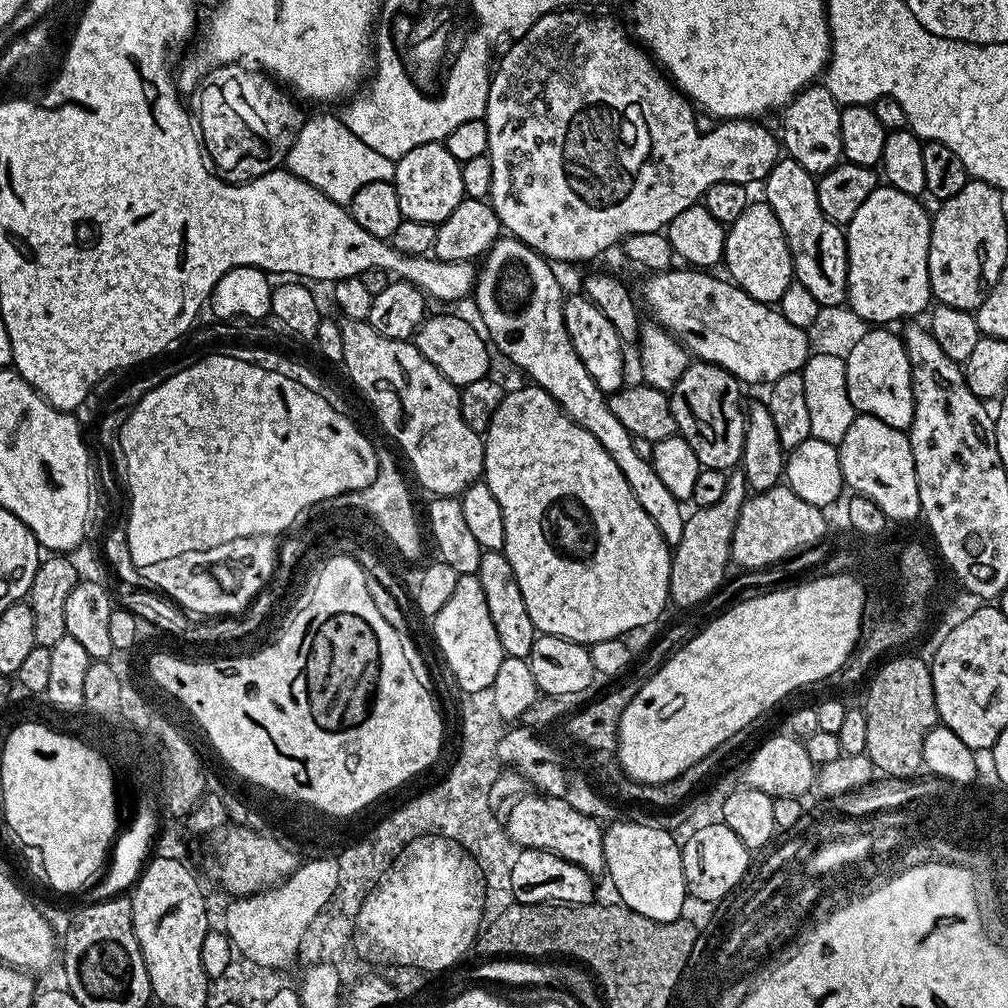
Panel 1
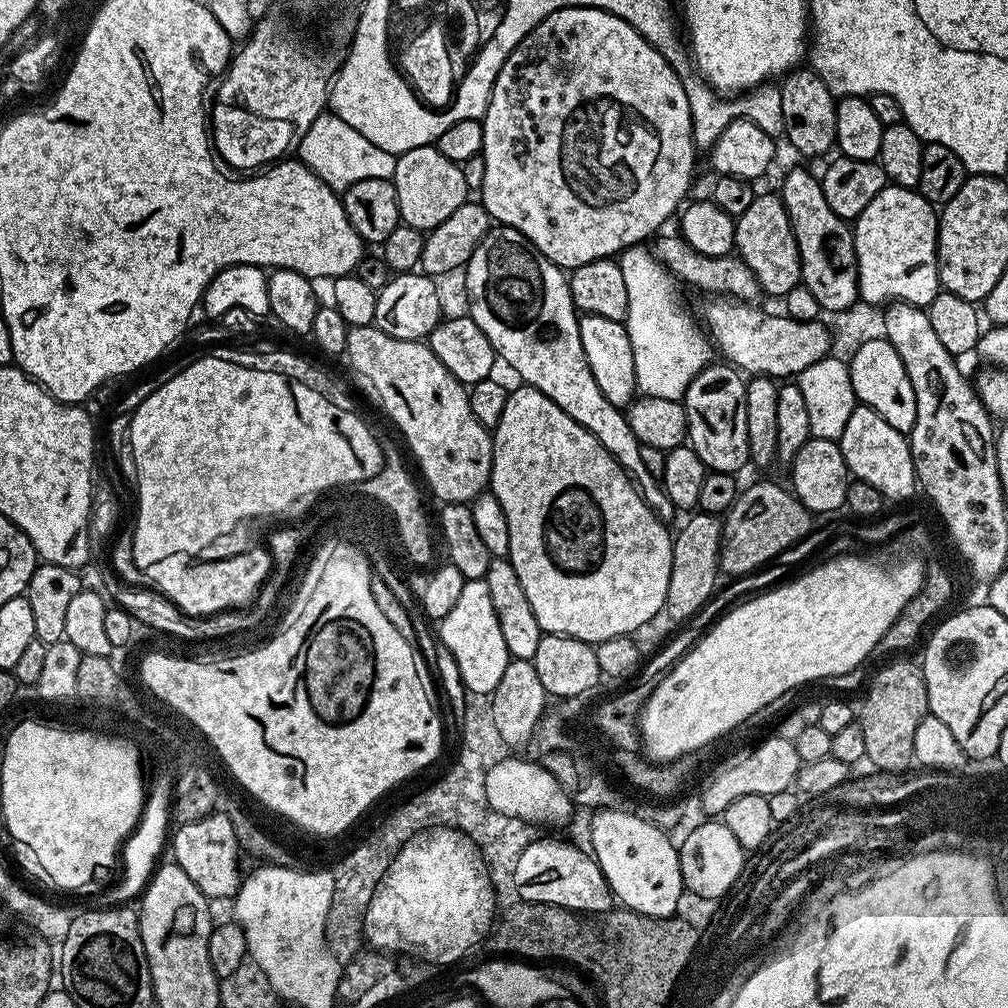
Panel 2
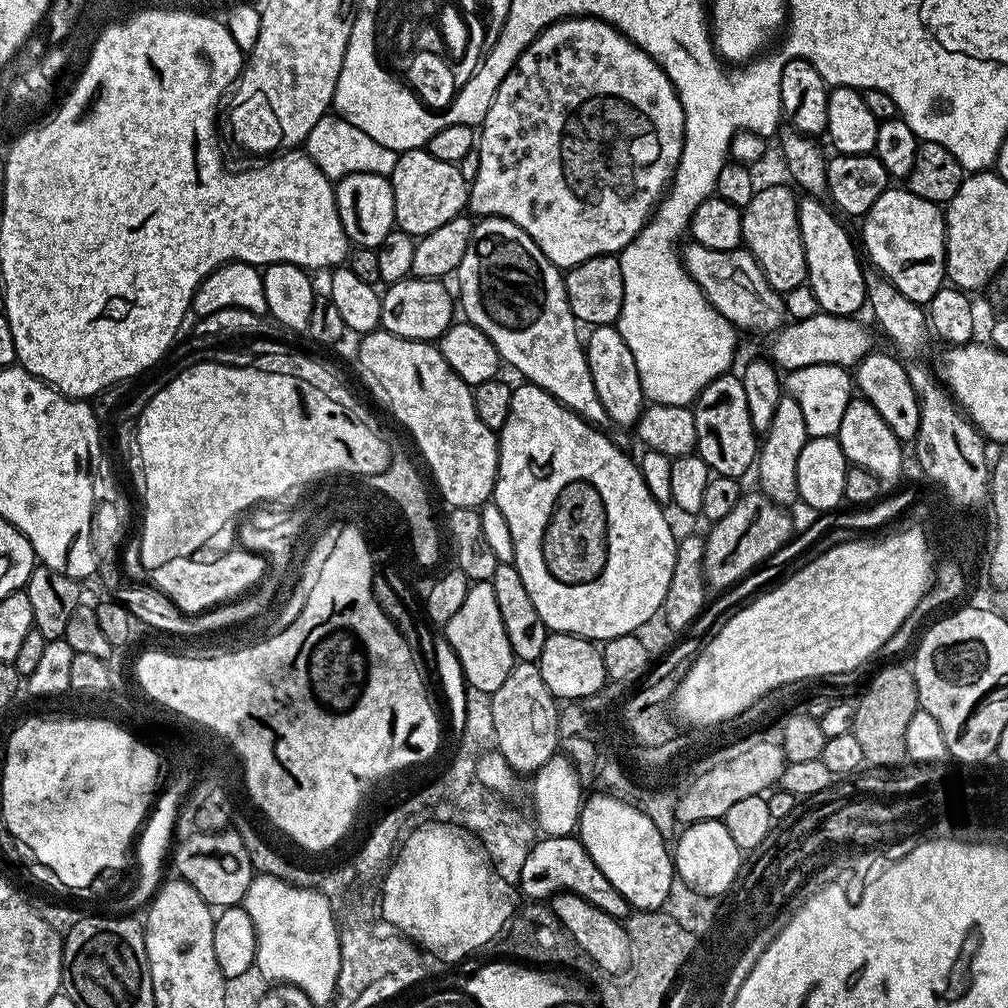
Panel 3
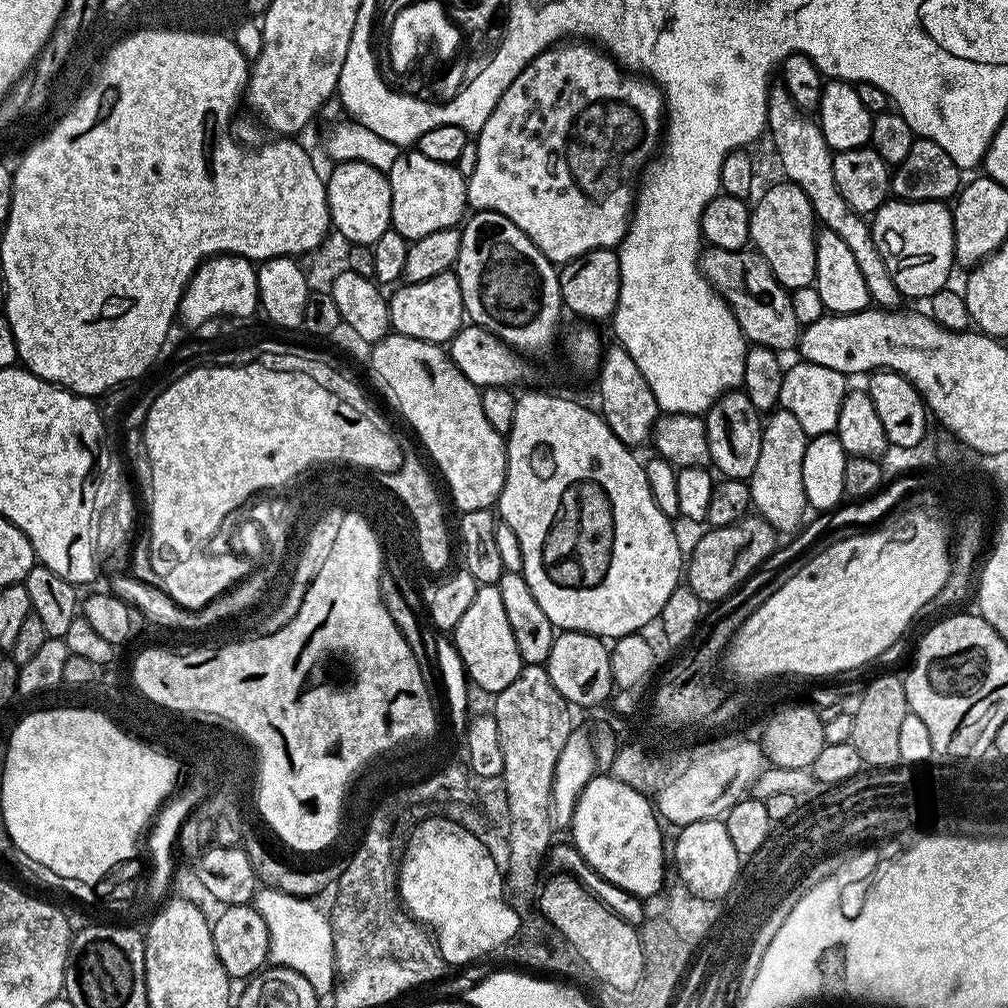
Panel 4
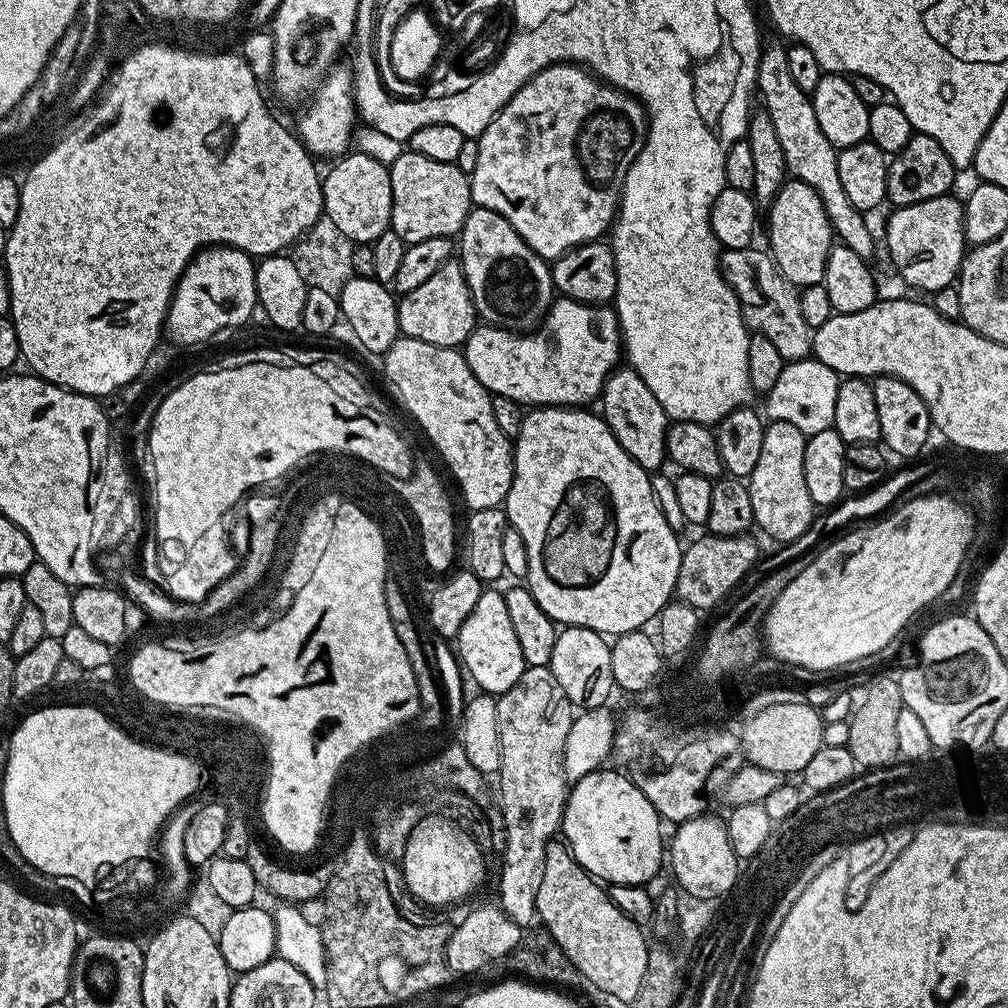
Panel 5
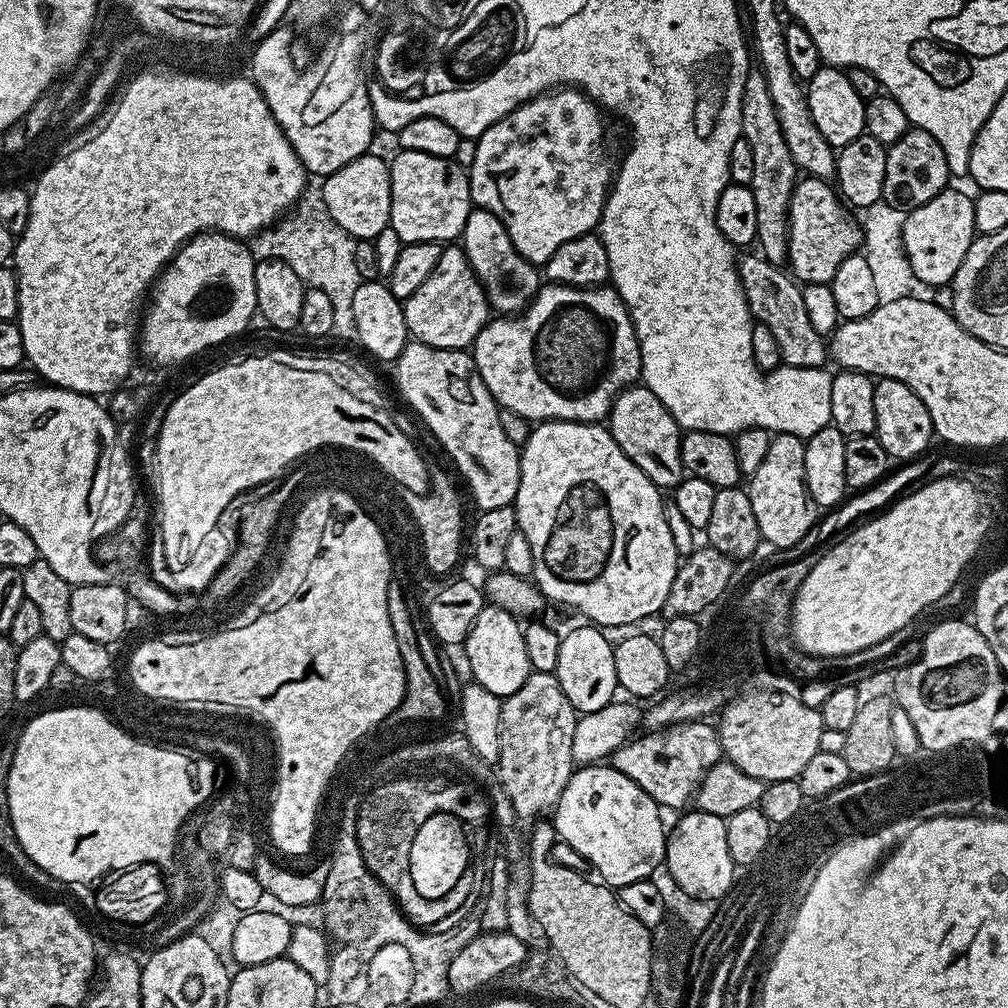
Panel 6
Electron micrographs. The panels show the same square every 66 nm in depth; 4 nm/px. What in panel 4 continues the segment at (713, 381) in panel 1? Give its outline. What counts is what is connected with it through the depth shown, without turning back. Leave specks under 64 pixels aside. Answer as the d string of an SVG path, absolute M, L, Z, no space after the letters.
M743 390L725 392L713 402L703 417L703 421L711 467L717 473L720 471L721 477L730 480L751 481L754 466L758 466L758 450L762 450L760 441L762 414L754 406L754 402L750 402L750 398Z

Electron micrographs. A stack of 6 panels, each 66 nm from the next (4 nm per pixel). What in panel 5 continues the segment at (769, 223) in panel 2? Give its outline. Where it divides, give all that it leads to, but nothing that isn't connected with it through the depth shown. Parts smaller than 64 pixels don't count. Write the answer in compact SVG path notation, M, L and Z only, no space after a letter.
M785 179L778 194L767 205L768 212L768 244L776 268L797 289L809 288L824 283L824 271L828 255L834 247L834 233L826 218L826 210L822 206L822 198L806 186L801 180Z

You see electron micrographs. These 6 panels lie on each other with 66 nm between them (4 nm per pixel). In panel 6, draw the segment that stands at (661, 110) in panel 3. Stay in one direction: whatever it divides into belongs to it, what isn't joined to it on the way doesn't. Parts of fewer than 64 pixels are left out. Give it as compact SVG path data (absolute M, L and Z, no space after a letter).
M564 86L559 90L549 90L543 96L535 96L532 100L527 100L522 106L518 106L498 122L494 122L494 126L487 128L476 140L476 153L470 169L472 203L477 209L493 212L501 220L518 254L532 265L544 265L550 258L550 254L554 254L554 250L562 246L562 242L570 242L570 238L578 238L582 234L593 231L600 223L600 215L604 209L604 203L608 201L608 193L614 179L614 164L608 161L608 152L604 149L603 118L605 119L601 109L589 96L571 86Z

